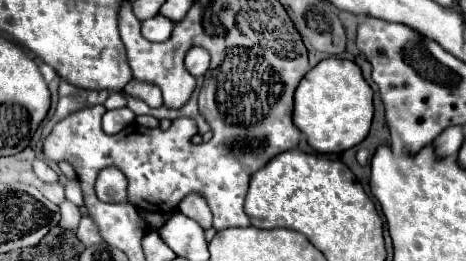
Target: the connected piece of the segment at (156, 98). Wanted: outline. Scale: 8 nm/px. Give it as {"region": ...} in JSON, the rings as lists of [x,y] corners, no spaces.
{"region":[[[131,80],[125,88],[123,88],[125,94],[131,94],[135,98],[141,98],[145,100],[151,108],[157,108],[161,106],[161,90],[157,90],[157,86],[153,86],[151,82],[139,82],[139,80]]]}

